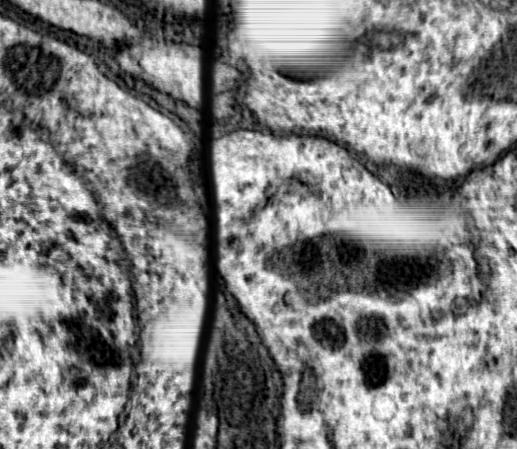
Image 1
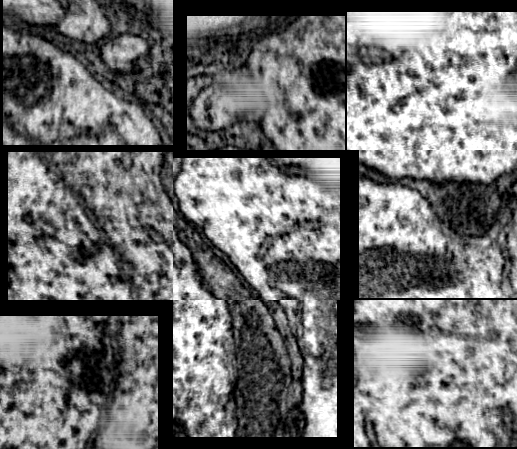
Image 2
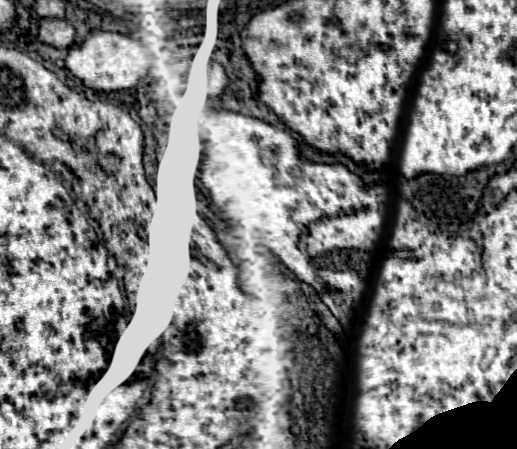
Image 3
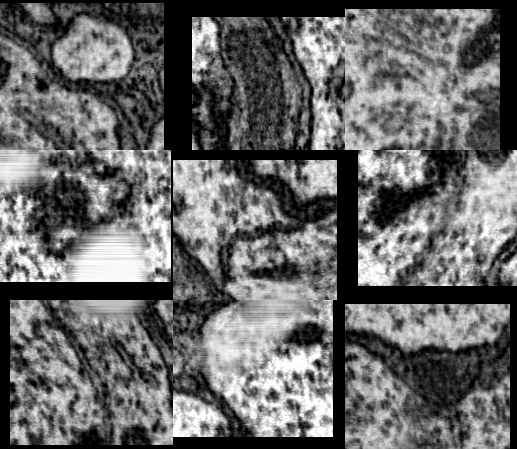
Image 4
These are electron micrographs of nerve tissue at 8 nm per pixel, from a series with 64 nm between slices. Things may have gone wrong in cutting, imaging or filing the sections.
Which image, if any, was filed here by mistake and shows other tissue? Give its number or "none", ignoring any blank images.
none

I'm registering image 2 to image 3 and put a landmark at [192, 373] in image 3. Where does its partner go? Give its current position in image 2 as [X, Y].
[137, 376]

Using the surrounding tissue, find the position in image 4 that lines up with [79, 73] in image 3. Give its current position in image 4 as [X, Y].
[65, 62]

